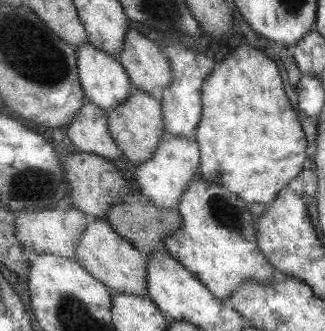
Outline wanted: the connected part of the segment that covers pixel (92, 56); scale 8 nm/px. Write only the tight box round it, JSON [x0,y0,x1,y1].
[74,42,133,114]

